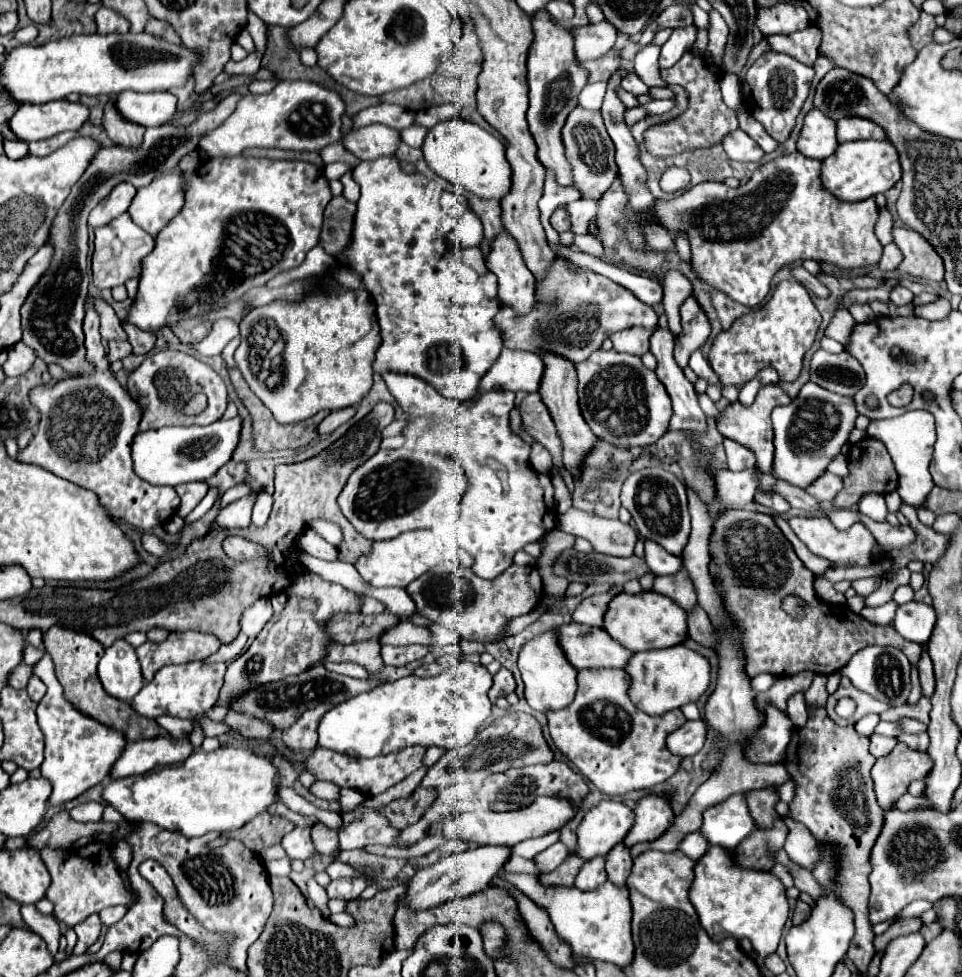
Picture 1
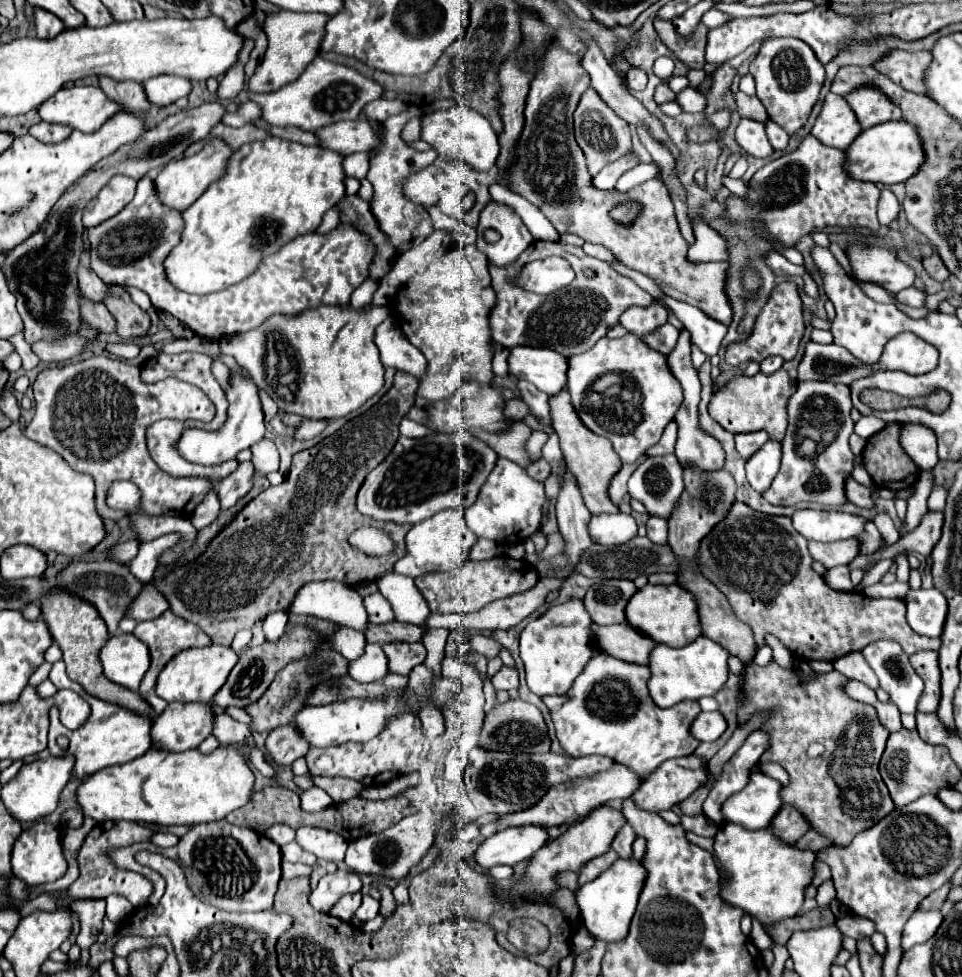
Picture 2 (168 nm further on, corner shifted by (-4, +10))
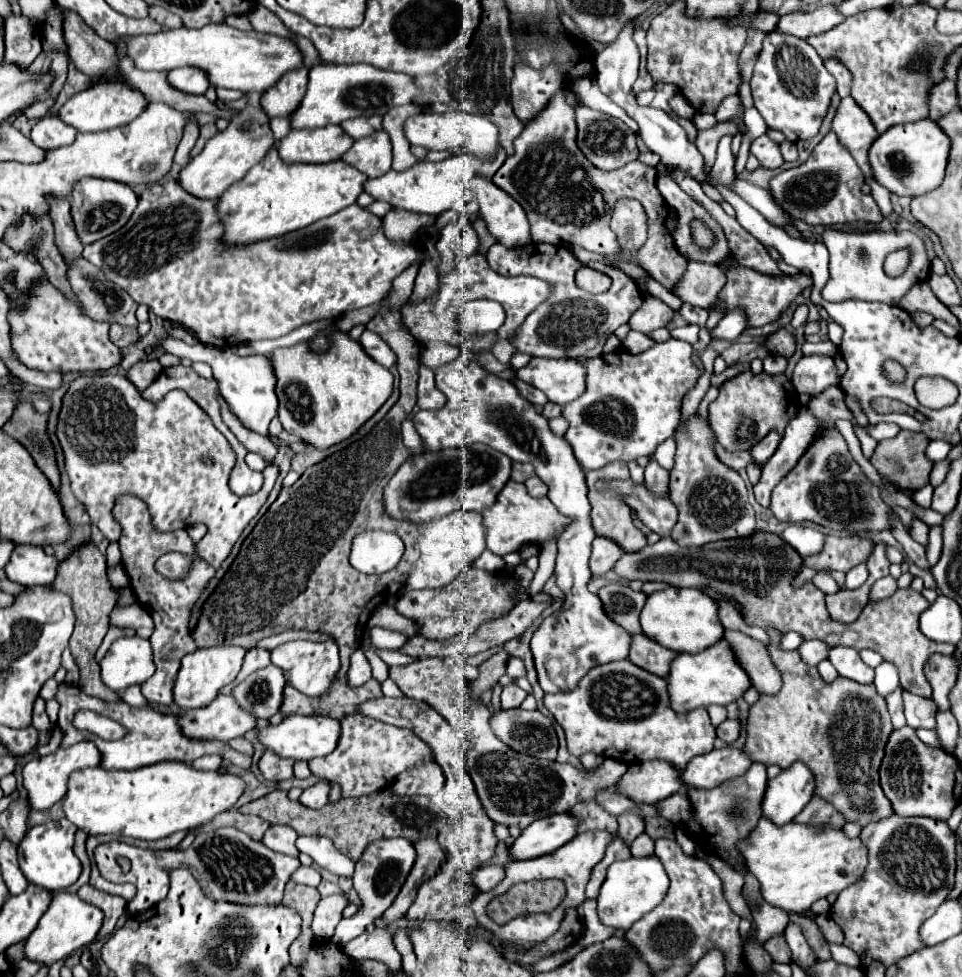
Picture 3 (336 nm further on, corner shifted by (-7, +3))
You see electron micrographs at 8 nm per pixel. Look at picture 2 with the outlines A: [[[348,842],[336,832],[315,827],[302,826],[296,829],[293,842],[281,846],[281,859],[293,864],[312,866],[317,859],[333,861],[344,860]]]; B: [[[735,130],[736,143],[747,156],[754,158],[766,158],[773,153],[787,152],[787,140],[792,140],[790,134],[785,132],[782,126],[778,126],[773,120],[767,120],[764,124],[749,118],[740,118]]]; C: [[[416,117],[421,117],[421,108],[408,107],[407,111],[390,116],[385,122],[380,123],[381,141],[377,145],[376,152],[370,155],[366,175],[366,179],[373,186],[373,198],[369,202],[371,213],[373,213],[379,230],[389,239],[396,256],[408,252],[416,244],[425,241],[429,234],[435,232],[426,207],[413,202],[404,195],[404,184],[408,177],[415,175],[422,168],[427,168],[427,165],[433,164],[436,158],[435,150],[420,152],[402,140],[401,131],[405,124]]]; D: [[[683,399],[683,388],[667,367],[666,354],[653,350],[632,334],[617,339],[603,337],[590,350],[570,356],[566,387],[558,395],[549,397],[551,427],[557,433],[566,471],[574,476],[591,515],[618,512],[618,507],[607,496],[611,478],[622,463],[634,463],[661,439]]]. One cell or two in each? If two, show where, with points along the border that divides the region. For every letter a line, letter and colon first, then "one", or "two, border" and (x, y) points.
A: two, border (294, 841), (306, 850), (318, 858)
B: two, border (764, 124), (764, 131), (768, 142), (775, 151)
C: one
D: two, border (567, 386), (571, 406), (582, 423), (595, 434), (606, 438), (622, 462)

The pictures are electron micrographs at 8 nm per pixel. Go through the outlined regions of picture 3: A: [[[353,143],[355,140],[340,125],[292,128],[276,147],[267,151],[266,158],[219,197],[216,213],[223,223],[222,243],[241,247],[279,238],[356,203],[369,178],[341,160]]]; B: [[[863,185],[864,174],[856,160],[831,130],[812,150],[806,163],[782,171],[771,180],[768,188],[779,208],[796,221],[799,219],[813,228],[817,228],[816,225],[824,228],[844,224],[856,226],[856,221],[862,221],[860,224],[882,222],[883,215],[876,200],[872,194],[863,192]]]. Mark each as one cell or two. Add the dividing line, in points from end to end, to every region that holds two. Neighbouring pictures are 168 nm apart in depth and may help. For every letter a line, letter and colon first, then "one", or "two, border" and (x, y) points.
A: two, border (276, 147), (278, 155), (286, 163), (297, 161), (319, 163), (340, 160)
B: one

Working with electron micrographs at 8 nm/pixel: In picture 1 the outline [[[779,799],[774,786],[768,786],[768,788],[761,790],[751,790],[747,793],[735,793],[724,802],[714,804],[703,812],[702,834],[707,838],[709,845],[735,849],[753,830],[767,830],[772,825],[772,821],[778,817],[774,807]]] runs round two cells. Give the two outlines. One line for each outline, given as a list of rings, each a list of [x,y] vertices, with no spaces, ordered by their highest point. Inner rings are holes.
[[[768,786],[761,790],[751,790],[745,793],[751,817],[756,822],[756,829],[767,830],[772,821],[778,817],[774,808],[779,801],[776,787]]]
[[[735,793],[702,814],[702,834],[709,845],[735,849],[756,829],[745,793]]]

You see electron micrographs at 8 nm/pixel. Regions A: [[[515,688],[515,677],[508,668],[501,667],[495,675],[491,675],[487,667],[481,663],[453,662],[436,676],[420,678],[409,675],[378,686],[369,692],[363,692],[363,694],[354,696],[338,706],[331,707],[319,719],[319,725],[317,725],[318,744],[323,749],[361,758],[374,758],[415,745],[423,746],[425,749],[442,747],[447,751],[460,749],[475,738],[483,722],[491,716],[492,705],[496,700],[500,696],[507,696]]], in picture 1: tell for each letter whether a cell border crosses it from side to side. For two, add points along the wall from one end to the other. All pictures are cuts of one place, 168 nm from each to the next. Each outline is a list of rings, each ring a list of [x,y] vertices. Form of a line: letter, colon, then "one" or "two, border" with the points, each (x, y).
A: two, border (492, 675), (487, 697), (493, 703)

